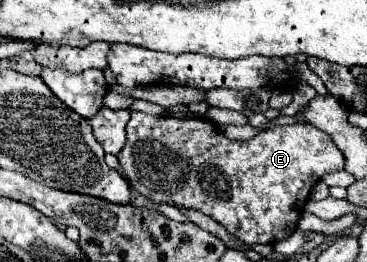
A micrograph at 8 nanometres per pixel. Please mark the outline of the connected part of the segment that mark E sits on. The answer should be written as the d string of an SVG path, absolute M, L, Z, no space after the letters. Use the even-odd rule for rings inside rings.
M131 111L131 119L127 123L127 143L119 151L117 159L129 185L155 205L165 203L173 207L197 209L213 217L231 235L247 245L277 243L289 237L297 229L297 221L313 185L323 179L323 175L345 167L343 153L333 139L309 123L271 127L251 141L231 141L211 121L177 119L171 115L155 117L141 111Z

